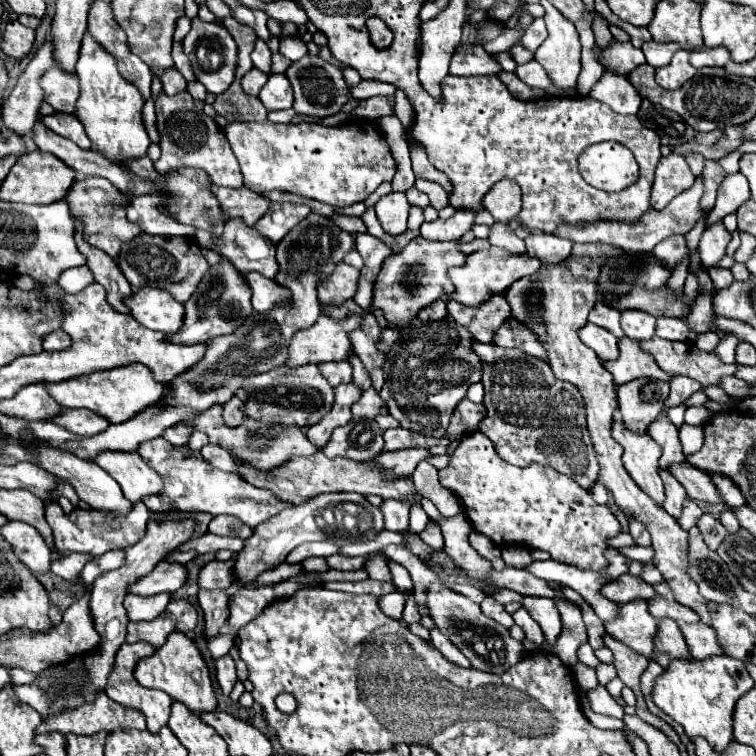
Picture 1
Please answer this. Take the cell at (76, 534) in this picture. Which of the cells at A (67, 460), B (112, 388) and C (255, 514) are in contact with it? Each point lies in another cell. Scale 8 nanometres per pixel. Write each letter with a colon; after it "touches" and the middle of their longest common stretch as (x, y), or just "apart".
A: touches (112, 513)
B: apart
C: touches (145, 507)

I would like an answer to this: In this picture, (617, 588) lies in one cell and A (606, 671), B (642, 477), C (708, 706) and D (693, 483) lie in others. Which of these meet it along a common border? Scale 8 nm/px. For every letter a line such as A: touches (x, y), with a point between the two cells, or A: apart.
A: apart
B: apart
C: apart
D: apart

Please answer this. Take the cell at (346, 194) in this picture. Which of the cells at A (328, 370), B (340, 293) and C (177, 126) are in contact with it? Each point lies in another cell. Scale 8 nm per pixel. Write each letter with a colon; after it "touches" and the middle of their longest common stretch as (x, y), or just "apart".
A: apart
B: apart
C: touches (234, 155)

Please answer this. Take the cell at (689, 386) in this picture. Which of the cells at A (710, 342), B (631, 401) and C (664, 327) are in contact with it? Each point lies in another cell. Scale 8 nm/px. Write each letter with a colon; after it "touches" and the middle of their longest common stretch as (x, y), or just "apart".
A: apart
B: touches (666, 396)
C: apart

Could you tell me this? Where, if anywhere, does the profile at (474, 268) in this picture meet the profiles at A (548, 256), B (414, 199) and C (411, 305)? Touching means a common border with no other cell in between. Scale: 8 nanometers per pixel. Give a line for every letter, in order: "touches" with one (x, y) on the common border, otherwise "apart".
A: touches (534, 257)
B: apart
C: touches (450, 279)

